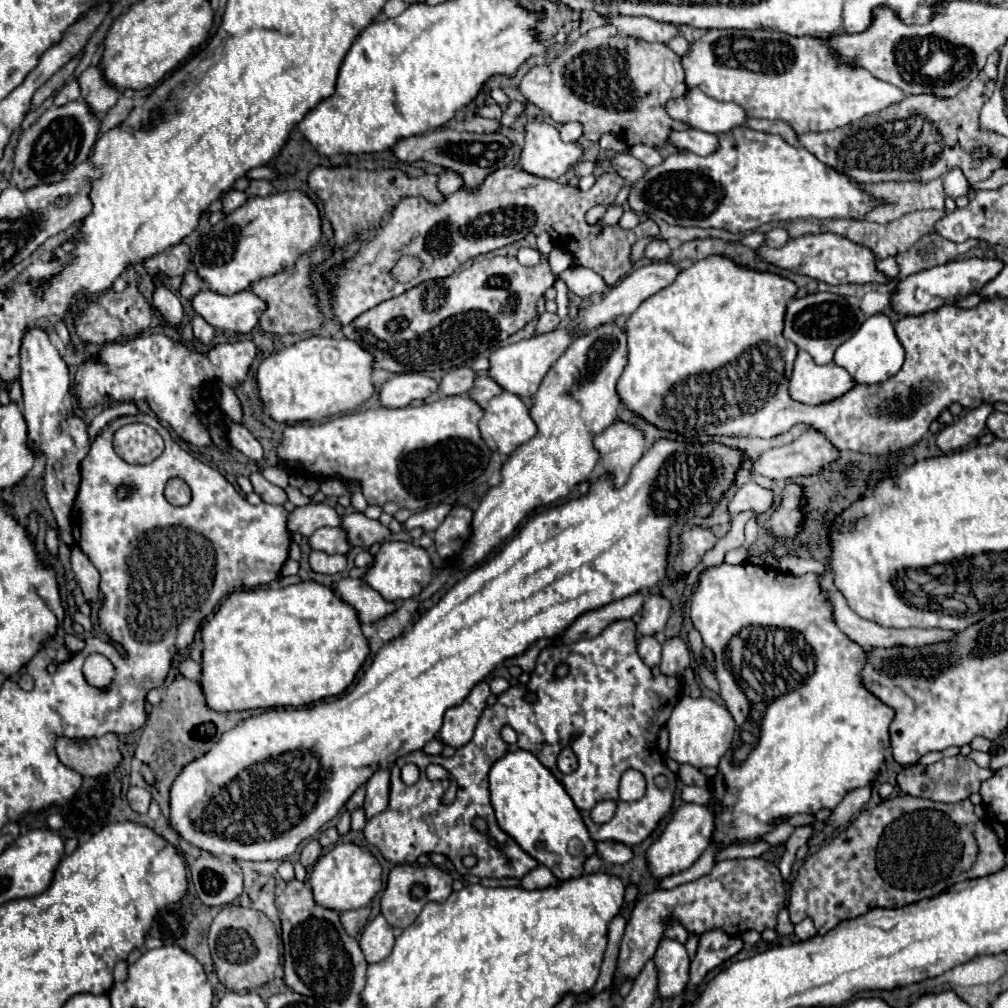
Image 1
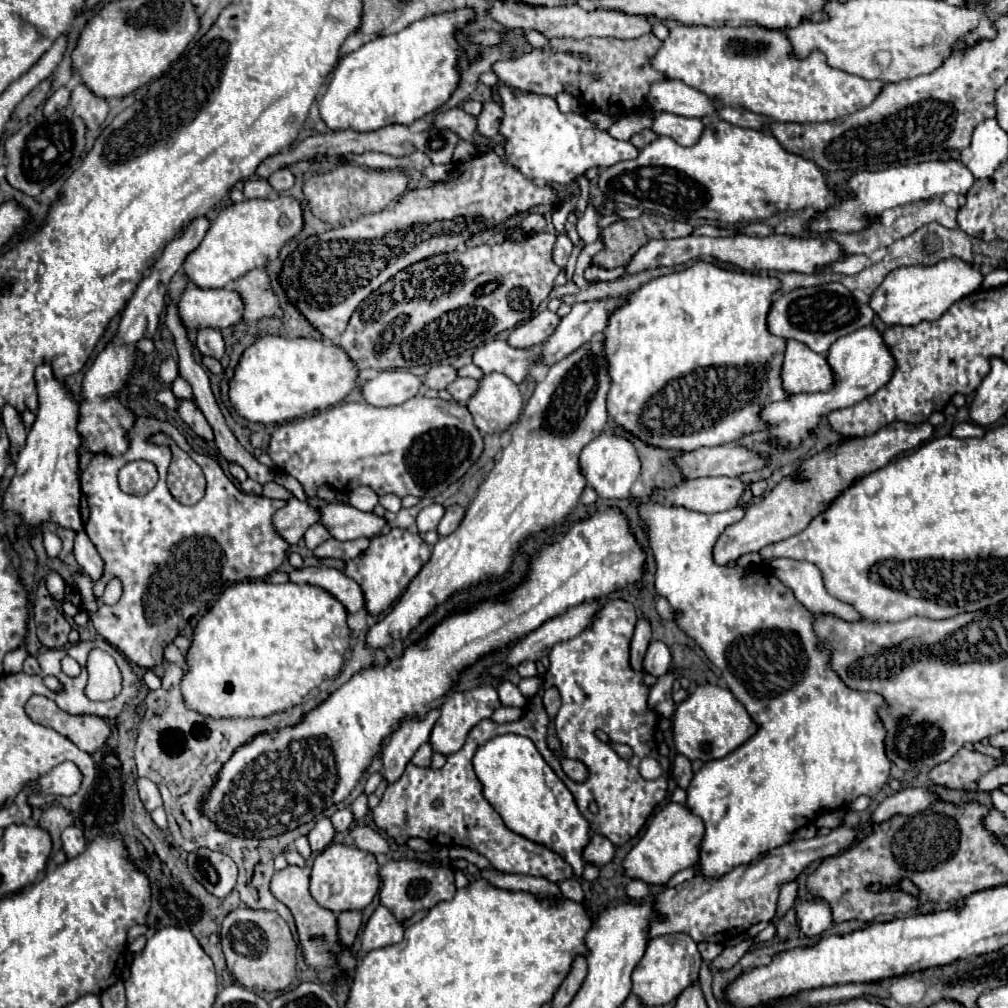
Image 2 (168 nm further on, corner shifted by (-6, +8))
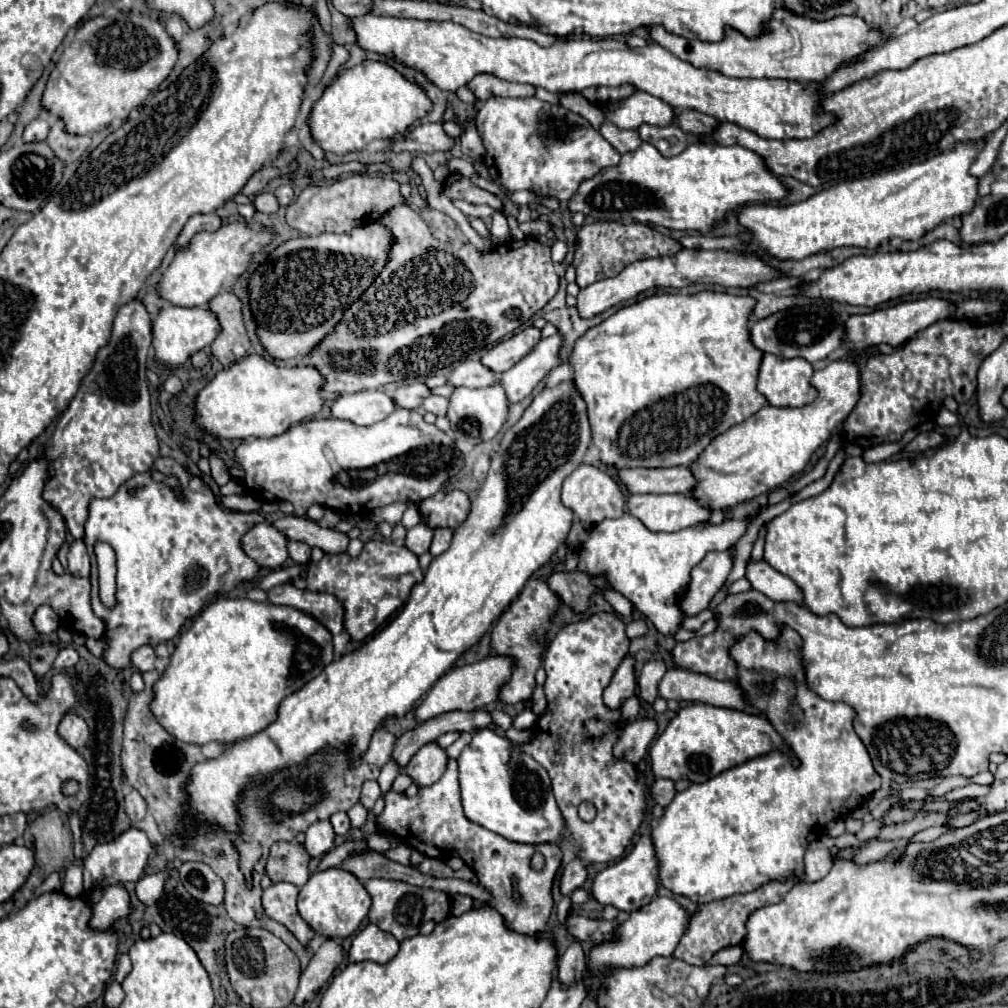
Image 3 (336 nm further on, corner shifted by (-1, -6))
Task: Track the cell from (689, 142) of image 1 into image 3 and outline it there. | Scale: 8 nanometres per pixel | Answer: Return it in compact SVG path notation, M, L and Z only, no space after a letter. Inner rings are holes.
M643 124L643 126L639 126L637 132L643 138L643 142L651 142L665 158L679 156L689 146L687 134L675 124L673 126L665 126L665 128Z

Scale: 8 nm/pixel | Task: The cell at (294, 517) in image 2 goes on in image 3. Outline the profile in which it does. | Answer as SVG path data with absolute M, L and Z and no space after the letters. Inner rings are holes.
M269 522L255 524L243 536L243 550L255 562L259 562L259 566L269 570L281 568L283 562L289 558L287 544L289 544L289 538Z

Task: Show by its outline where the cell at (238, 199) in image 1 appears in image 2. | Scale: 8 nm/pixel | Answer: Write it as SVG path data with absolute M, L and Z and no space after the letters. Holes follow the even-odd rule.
M254 178L254 180L244 182L244 196L246 198L268 198L270 194L272 194L272 186L268 184L268 180Z

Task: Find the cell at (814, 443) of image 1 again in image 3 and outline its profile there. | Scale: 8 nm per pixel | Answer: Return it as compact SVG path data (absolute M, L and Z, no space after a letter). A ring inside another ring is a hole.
M629 468L619 470L621 480L633 494L689 494L697 486L691 468Z

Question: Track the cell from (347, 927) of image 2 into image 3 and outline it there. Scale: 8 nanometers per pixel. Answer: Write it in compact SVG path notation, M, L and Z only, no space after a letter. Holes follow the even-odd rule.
M327 938L313 954L307 970L301 974L301 982L295 994L295 1004L303 1004L315 998L315 994L331 980L333 972L343 960L343 948L337 940Z

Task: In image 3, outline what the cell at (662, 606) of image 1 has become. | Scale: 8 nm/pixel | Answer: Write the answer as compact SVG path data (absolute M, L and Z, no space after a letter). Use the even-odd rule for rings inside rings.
M627 656L621 662L621 666L617 668L611 684L607 686L607 690L603 694L603 700L605 700L607 706L619 708L635 692L637 682L635 682L635 670L633 670L633 666L635 666L635 658Z

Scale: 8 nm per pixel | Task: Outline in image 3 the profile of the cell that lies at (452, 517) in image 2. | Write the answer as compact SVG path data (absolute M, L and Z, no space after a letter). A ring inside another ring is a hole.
M437 528L429 552L431 552L433 556L439 556L441 552L445 552L445 550L449 548L451 538L453 538L453 530L451 530L451 528Z

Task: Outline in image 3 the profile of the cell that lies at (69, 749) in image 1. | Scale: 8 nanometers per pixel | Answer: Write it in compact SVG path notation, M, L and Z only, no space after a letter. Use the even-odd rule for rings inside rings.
M65 714L63 720L59 722L57 732L73 750L81 750L89 742L89 728L85 720L77 714Z

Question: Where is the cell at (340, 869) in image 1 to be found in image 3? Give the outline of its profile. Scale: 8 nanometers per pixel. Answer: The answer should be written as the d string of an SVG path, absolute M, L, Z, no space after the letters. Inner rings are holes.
M327 868L309 876L307 884L299 892L299 914L303 920L325 938L347 938L351 936L367 916L371 908L371 896L363 882L343 868Z

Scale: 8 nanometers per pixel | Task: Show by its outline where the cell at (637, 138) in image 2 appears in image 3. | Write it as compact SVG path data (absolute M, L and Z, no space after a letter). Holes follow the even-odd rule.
M605 122L601 126L601 136L607 138L607 142L619 152L619 154L627 154L627 152L633 152L641 146L641 138L637 134L637 130L623 130L623 128L617 128L615 124L611 122Z

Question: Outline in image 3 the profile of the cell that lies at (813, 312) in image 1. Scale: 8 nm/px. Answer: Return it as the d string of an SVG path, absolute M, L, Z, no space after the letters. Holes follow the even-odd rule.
M813 302L807 306L793 306L757 320L751 328L751 340L761 352L771 352L781 358L805 358L807 362L825 360L831 352L845 344L845 322L829 302Z

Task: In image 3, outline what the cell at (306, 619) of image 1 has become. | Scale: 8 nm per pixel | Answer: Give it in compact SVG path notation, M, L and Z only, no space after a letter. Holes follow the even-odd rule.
M221 598L221 600L213 602L207 610L203 610L199 614L199 618L193 622L193 626L187 632L181 634L181 638L177 642L177 648L175 648L175 652L171 656L171 662L169 662L167 672L155 684L155 698L151 702L151 710L159 718L159 724L169 734L173 734L175 738L179 738L181 742L203 746L203 744L207 744L211 740L217 740L217 742L235 742L235 740L249 738L249 736L265 730L269 724L273 724L277 720L279 704L289 694L293 694L295 690L299 690L301 686L305 686L307 680L315 678L325 668L323 662L329 662L331 664L331 660L333 660L333 642L329 642L329 640L333 640L331 638L331 632L319 620L311 618L311 614L301 612L297 608L291 608L291 606L275 606L275 604L269 604L269 602L253 602L249 598Z

